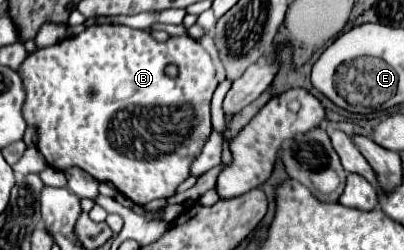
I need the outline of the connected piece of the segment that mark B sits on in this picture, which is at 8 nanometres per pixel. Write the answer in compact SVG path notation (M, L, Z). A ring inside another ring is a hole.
M91 25L75 37L31 53L19 73L27 91L23 115L29 125L37 127L37 147L47 163L61 171L81 167L97 181L113 183L137 205L173 197L211 135L211 97L217 75L209 53L189 37L169 37L161 43L147 31L123 25ZM169 63L177 67L177 77L165 75Z

